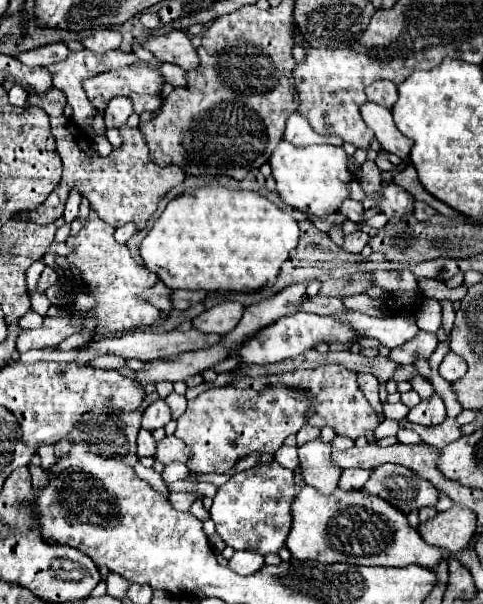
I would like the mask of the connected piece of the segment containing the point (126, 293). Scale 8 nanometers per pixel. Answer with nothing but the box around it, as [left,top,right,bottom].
[65,212,159,334]

